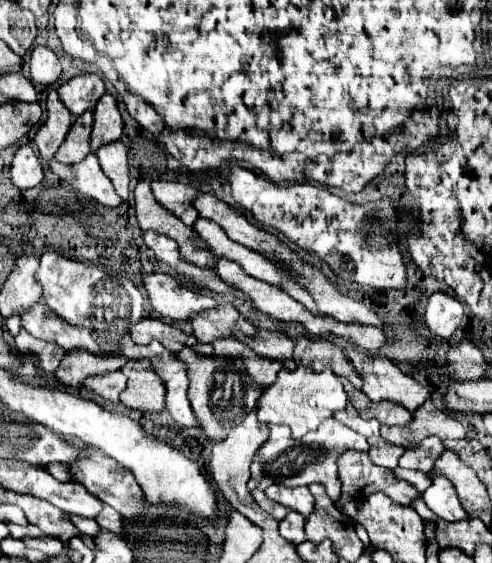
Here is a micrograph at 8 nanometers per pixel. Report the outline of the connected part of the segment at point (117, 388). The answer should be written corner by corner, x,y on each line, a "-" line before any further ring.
120,371
106,373
106,375
94,375
90,379
84,379
84,389
88,389
112,403
118,403
118,397
124,387
126,387
126,377

